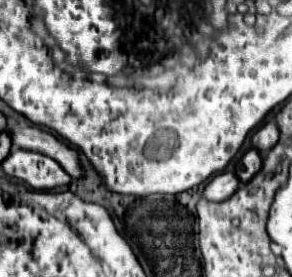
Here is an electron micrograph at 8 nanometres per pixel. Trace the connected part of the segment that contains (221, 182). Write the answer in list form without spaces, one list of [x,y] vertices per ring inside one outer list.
[[[220,172],[204,188],[204,198],[212,202],[228,200],[238,190],[238,186],[240,186],[240,180],[234,172]]]

